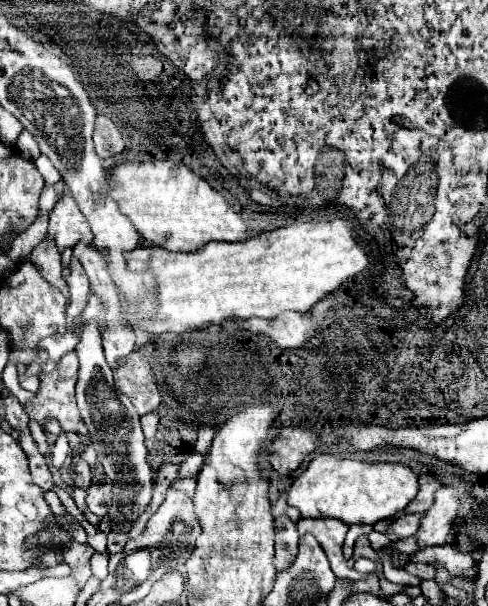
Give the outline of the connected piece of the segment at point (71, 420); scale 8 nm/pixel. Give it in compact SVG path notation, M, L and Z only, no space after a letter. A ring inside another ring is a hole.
M68 352L52 372L48 374L42 374L40 376L40 386L38 386L38 392L34 394L34 398L26 404L26 414L30 416L30 420L36 420L38 424L42 424L44 420L56 420L60 424L60 428L64 432L76 432L80 436L88 436L88 430L78 414L78 408L76 408L76 400L74 400L74 384L76 384L76 378L78 378L78 358L74 352Z

